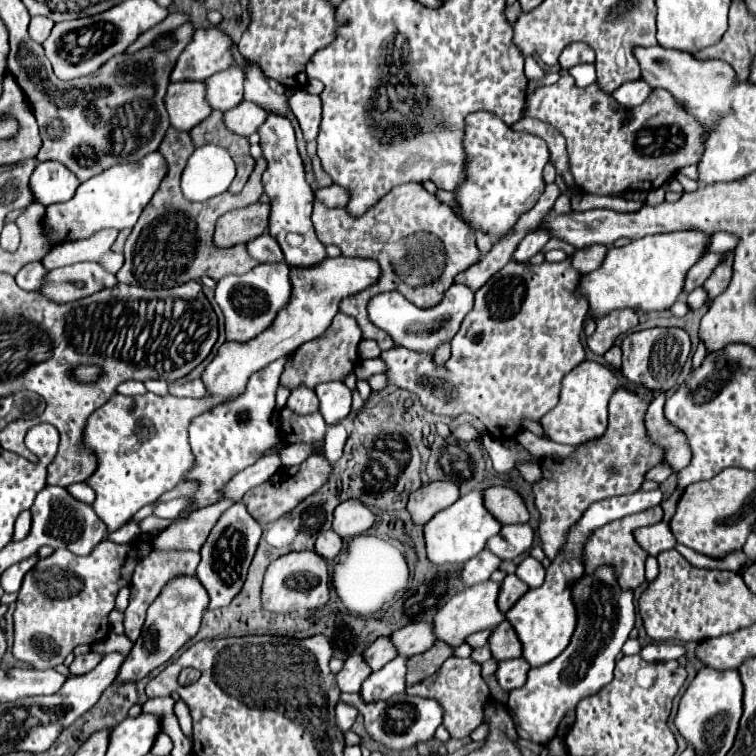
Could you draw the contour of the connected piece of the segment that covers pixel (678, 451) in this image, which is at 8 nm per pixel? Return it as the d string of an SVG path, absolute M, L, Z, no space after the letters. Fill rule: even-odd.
M665 393L655 397L655 401L649 405L645 415L645 429L649 439L665 449L661 463L669 465L677 473L679 469L689 465L691 451L685 441L685 435L667 423L663 415L663 405L665 405Z

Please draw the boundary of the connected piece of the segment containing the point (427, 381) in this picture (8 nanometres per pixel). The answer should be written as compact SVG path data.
M569 259L559 263L545 261L541 265L509 261L507 267L497 271L475 293L475 307L463 319L459 333L451 341L451 359L447 365L435 367L431 363L431 355L419 355L403 347L393 347L389 351L381 351L379 355L387 367L387 383L411 391L429 413L445 417L471 413L485 425L485 431L491 437L501 437L501 441L513 439L515 433L519 435L523 431L525 419L539 421L557 405L561 379L585 359L579 335L583 329L583 315L587 319L587 301L575 295L579 277L581 275L571 267Z

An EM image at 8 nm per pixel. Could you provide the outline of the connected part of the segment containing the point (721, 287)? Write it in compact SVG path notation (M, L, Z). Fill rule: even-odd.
M727 251L725 257L715 267L715 271L711 273L711 277L707 279L707 283L703 285L709 293L709 299L723 293L727 289L727 285L731 283L731 277L733 277L733 251Z

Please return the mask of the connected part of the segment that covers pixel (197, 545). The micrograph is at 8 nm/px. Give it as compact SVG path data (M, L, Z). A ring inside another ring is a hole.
M219 501L193 511L187 519L177 521L161 531L153 539L151 551L199 551L207 539L207 531L211 531L215 519L219 519L219 515L231 507L231 503L233 501Z

